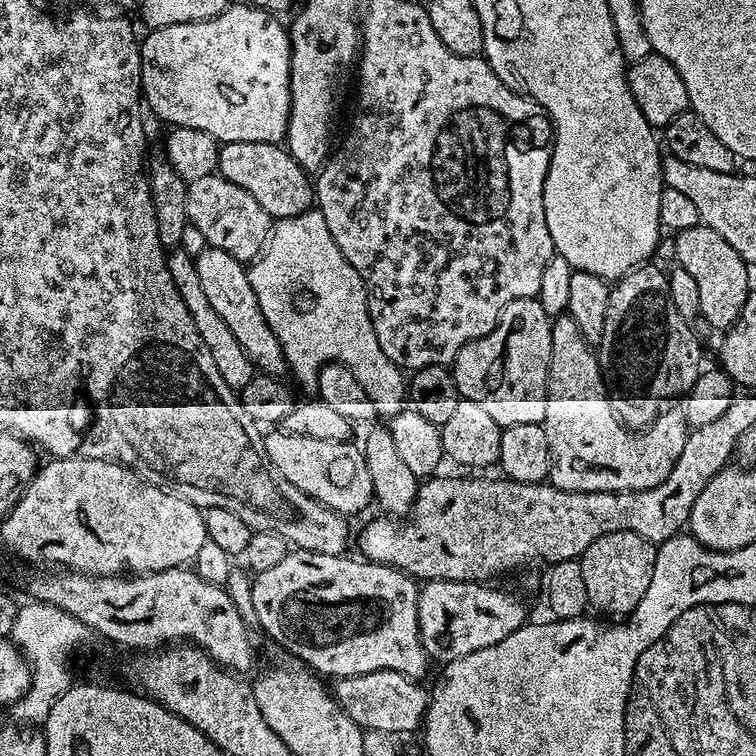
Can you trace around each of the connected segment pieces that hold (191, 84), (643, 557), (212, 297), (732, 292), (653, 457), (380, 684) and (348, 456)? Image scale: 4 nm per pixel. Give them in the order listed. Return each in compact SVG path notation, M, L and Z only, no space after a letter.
M244 2L244 4L233 3L222 14L218 14L209 20L202 22L182 22L174 26L166 26L165 28L153 28L147 34L148 37L143 37L140 40L140 57L142 58L142 74L140 75L140 91L142 93L142 100L145 105L152 107L152 112L160 120L165 120L165 125L175 126L181 128L182 126L190 126L194 130L206 130L206 134L210 134L220 144L229 144L230 142L270 142L271 144L280 144L281 141L287 137L288 134L288 119L290 118L290 102L292 101L292 91L290 90L290 58L292 57L292 41L290 39L290 32L287 27L284 28L279 24L277 17L271 12L265 12L263 8L254 8L251 3Z
M615 532L614 534L602 534L579 557L582 566L582 578L586 581L586 594L589 605L593 609L605 612L608 618L628 618L633 610L642 602L646 590L650 590L650 578L654 578L654 562L656 561L657 545L652 544L646 538L638 538L638 534L629 532Z
M206 247L194 259L202 290L210 306L214 306L214 310L218 310L218 315L222 317L222 322L230 326L234 338L238 338L242 350L246 350L253 365L263 375L283 377L288 372L288 363L274 330L270 330L270 322L266 322L266 314L262 314L262 306L258 306L258 294L254 294L254 286L250 286L248 268L238 258L226 254L226 250L217 248Z
M699 224L690 226L690 230L675 233L676 244L675 263L684 267L686 275L692 279L696 287L696 300L700 303L700 312L704 320L712 328L727 330L739 320L744 303L748 297L750 269L744 259L718 234L718 230L710 230L710 226Z
M561 314L552 320L552 345L550 346L550 366L548 367L548 397L546 414L542 425L546 442L550 450L548 480L563 492L638 492L658 486L674 470L674 462L686 446L690 431L683 411L676 406L659 413L652 423L643 430L629 430L616 417L612 404L608 401L609 389L600 370L600 361L593 345L584 339L578 326L567 314Z
M374 670L370 674L362 674L361 676L341 676L331 685L330 691L332 697L342 706L342 710L346 714L350 714L350 718L354 718L354 722L362 729L386 730L393 734L401 734L400 732L419 733L424 723L424 716L428 712L430 695L429 689L423 688L420 683L419 679L402 674L398 670Z
M283 430L269 432L272 433L264 436L264 449L286 482L294 482L298 490L345 518L373 503L370 470L366 470L366 458L357 445L355 448L348 440L322 442L322 438L302 438Z

